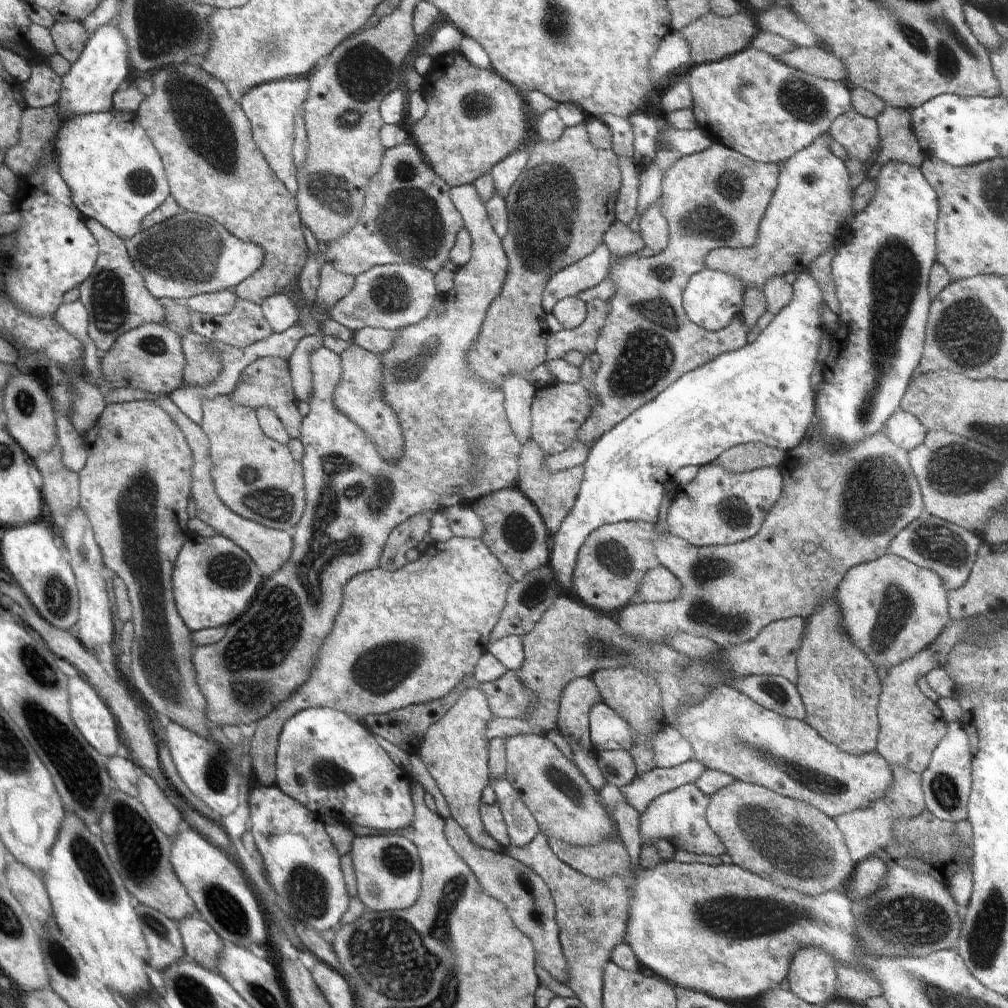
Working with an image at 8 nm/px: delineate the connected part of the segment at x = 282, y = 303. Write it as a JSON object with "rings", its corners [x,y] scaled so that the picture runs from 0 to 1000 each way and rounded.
{"rings":[[[284,292],[266,295],[259,302],[260,310],[272,330],[282,329],[296,320],[299,315],[297,306],[296,296]]]}

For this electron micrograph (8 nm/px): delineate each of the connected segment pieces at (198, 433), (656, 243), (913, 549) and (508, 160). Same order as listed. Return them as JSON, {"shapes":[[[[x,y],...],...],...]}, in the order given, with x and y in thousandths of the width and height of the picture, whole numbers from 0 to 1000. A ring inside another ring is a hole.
{"shapes":[[[[159,394],[151,397],[158,402],[180,425],[181,431],[189,444],[191,450],[191,461],[189,466],[189,492],[193,500],[194,512],[203,518],[208,524],[224,534],[227,534],[232,540],[235,540],[240,546],[243,546],[248,554],[254,559],[257,568],[262,573],[266,573],[287,555],[290,546],[289,528],[275,527],[267,525],[259,520],[253,519],[248,515],[242,514],[233,508],[230,508],[214,490],[211,474],[208,468],[209,454],[207,451],[207,437],[204,430],[198,422],[190,419],[183,409],[173,401],[170,395]]],[[[651,201],[641,206],[635,216],[634,225],[640,244],[653,251],[660,248],[664,239],[664,224]]],[[[916,510],[885,535],[882,548],[915,563],[927,566],[933,572],[938,584],[943,586],[958,579],[974,537],[975,535],[968,529],[939,516]]],[[[517,143],[512,150],[503,154],[501,158],[487,167],[486,174],[490,187],[500,198],[504,194],[506,187],[510,185],[520,167],[522,167],[524,156],[524,148],[520,143]]]]}

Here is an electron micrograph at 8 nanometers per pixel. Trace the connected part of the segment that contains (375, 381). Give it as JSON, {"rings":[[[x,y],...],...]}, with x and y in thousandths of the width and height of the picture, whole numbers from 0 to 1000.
{"rings":[[[353,341],[347,343],[336,351],[338,356],[338,380],[330,389],[330,398],[339,411],[350,417],[366,433],[366,436],[375,442],[375,448],[381,452],[381,456],[389,458],[396,455],[400,449],[400,431],[394,411],[379,401],[380,389],[379,362],[376,352],[365,349]]]}

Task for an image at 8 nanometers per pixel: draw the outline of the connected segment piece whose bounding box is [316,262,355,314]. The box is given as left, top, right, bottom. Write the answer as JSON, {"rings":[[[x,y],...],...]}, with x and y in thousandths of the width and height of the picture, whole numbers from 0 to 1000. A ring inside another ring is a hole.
{"rings":[[[319,260],[313,301],[319,303],[320,309],[325,312],[324,306],[341,296],[349,288],[351,279],[352,275],[335,270],[327,261]]]}

